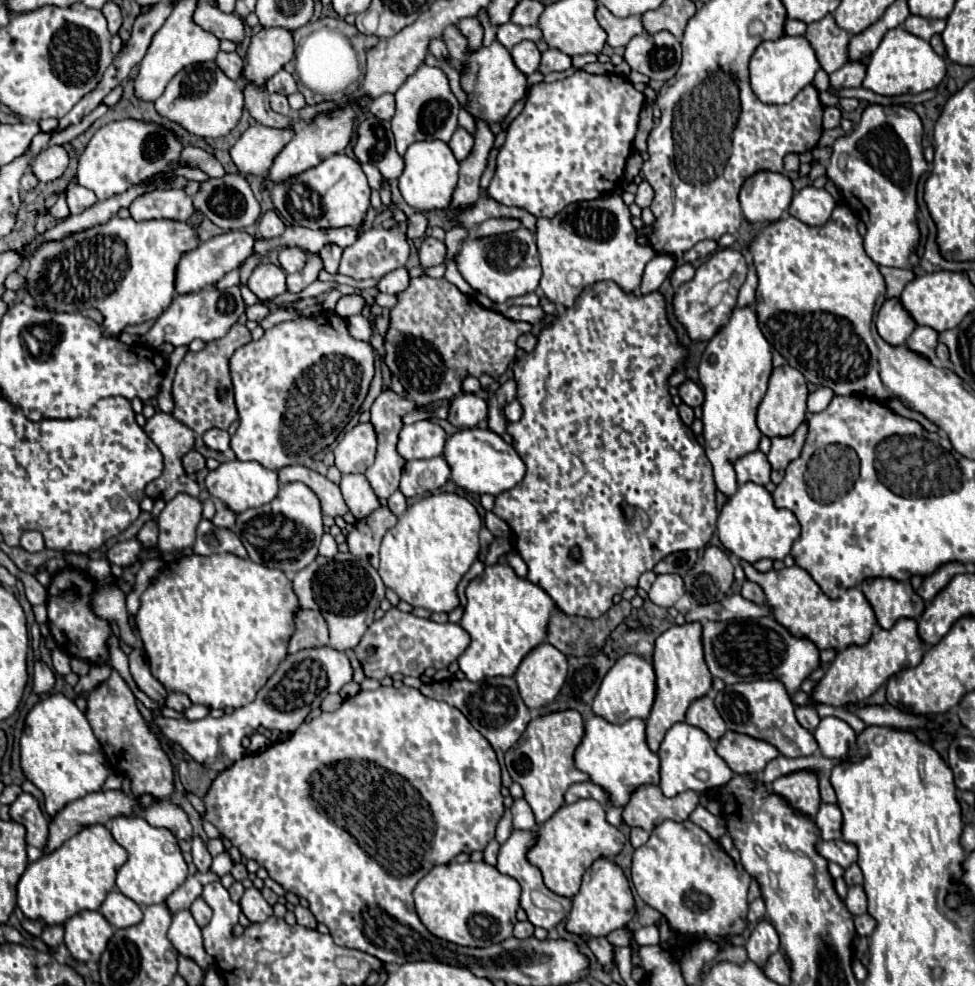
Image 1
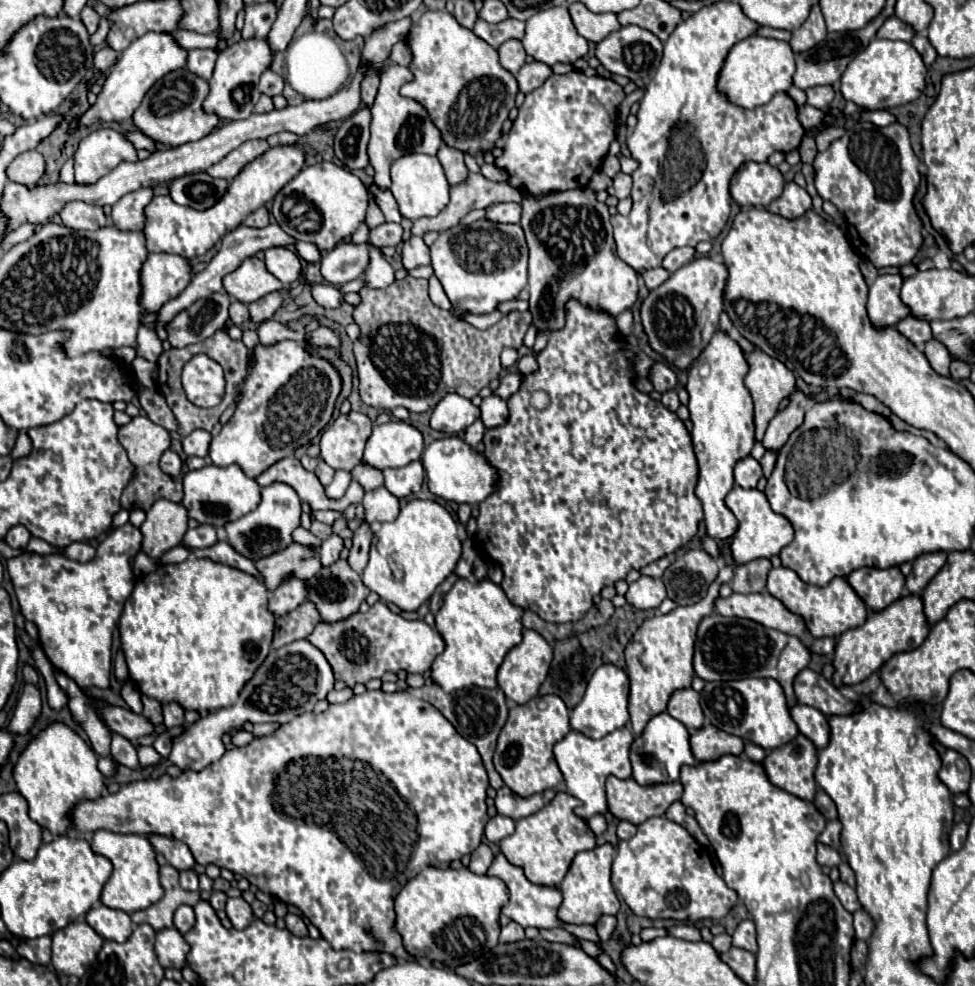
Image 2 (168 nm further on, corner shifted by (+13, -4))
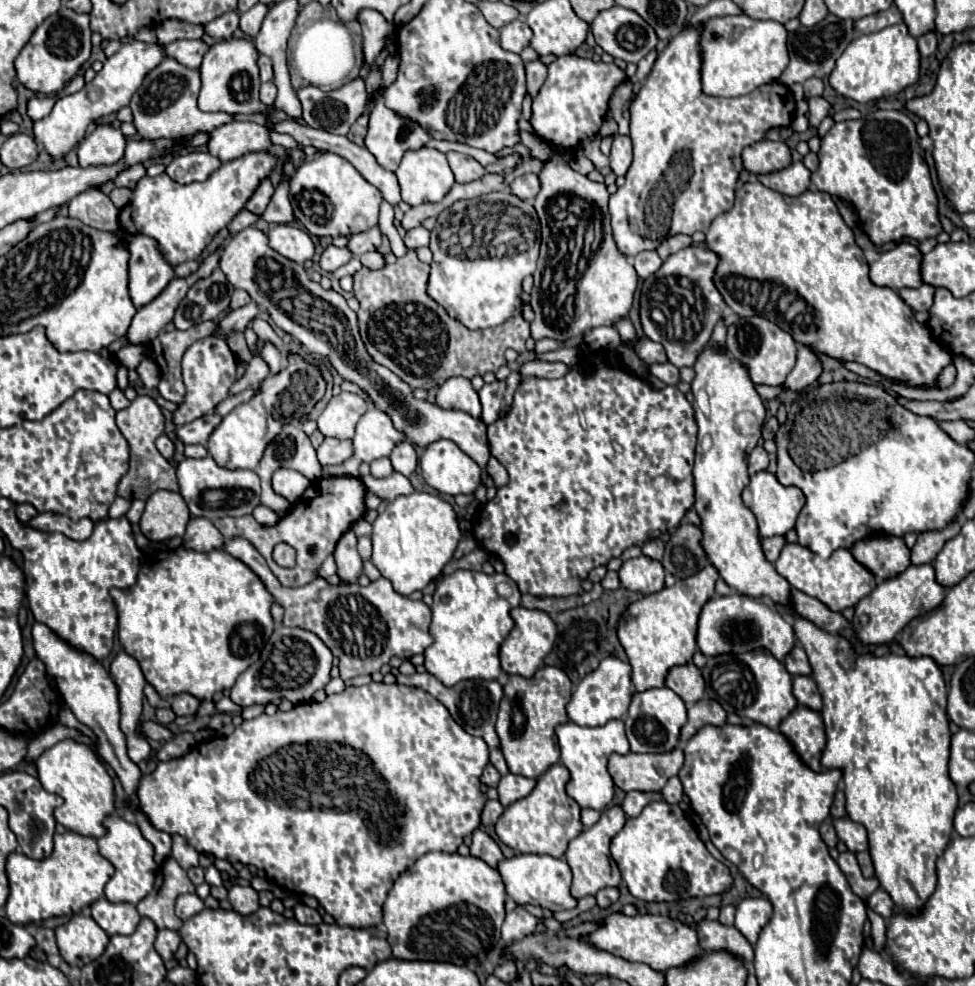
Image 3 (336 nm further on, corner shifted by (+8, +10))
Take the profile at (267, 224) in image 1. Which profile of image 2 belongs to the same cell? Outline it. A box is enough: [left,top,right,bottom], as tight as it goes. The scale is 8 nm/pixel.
[245,206,271,228]

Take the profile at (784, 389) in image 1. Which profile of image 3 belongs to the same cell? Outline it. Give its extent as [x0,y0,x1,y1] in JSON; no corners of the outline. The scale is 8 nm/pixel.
[726,318,796,386]

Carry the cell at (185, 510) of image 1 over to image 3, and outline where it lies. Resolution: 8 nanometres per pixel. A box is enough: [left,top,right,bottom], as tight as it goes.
[140,490,190,542]

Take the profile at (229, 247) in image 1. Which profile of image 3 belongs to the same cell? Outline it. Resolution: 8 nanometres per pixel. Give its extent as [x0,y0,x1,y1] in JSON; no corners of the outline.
[130,236,174,308]

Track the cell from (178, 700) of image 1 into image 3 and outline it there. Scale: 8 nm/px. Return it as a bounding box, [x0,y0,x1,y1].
[170,694,200,716]

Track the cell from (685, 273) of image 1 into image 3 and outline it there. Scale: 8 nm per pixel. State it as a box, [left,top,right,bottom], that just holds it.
[634,250,662,278]

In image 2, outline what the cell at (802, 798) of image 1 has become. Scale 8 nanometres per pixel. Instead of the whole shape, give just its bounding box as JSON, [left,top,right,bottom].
[763,734,817,800]

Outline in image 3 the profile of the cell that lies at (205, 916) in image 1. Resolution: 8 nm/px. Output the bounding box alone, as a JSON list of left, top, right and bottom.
[176,894,204,920]

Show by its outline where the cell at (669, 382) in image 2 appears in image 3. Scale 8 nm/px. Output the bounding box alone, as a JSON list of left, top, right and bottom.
[636,338,668,364]

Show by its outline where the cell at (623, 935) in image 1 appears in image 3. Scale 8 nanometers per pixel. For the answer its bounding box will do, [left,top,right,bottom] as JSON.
[498,854,578,912]

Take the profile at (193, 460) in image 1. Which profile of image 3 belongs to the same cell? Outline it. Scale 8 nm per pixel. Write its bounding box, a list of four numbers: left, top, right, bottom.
[156,434,174,458]

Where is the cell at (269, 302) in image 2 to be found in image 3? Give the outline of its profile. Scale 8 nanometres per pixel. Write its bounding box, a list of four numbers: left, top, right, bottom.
[222,300,260,334]

